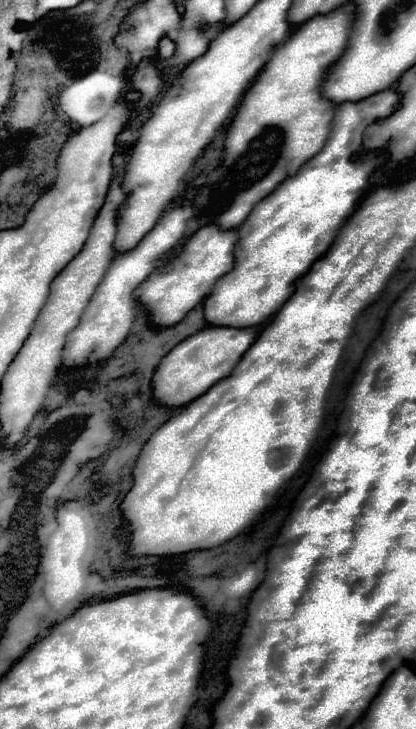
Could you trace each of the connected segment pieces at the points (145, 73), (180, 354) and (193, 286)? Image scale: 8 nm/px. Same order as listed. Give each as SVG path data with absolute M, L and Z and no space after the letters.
M144 60L144 62L140 64L138 72L132 76L132 80L128 80L128 84L124 84L122 94L124 94L130 86L136 88L138 92L142 92L142 104L144 104L144 106L146 106L146 104L152 104L152 102L160 96L160 92L162 92L162 88L164 88L164 84L162 84L162 80L160 80L160 70L158 70L156 66L152 66L148 60Z
M208 326L198 334L182 340L172 352L168 352L154 374L154 396L160 404L178 408L190 404L216 382L226 378L234 366L240 362L240 356L254 344L264 326L252 328L228 328L228 326Z
M218 224L202 226L186 244L184 250L172 258L166 266L158 268L140 288L136 300L150 308L150 320L156 326L178 324L196 304L200 304L210 292L214 282L234 268L234 248L238 242L238 230L222 230Z

